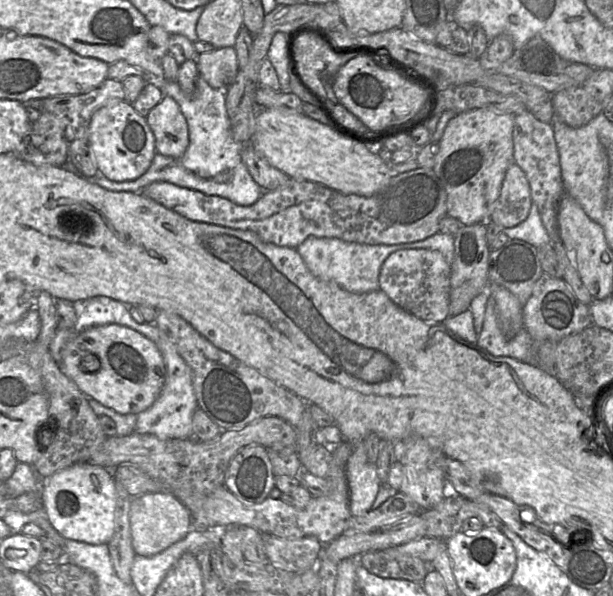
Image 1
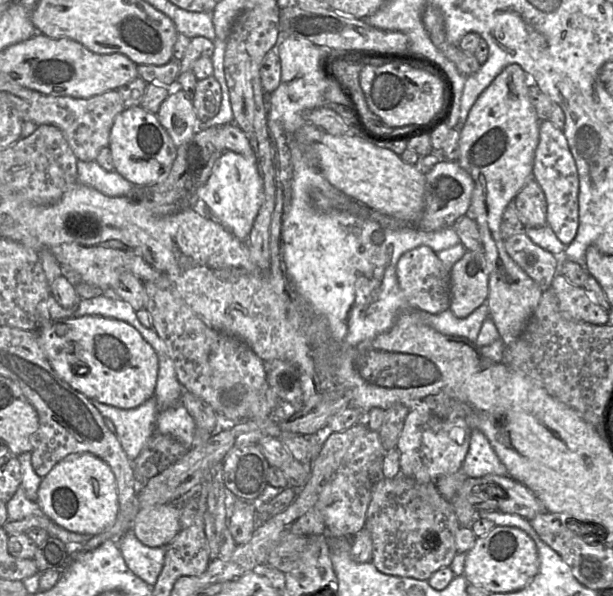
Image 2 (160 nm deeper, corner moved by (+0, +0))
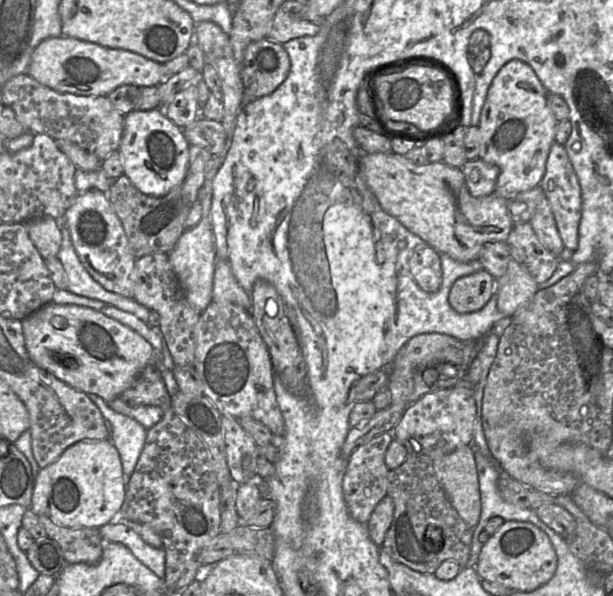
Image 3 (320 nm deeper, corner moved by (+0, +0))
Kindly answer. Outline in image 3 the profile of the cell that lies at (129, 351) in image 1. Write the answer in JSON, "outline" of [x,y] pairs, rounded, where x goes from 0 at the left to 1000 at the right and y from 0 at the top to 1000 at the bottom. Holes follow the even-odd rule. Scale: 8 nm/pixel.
{"outline":[[[86,507],[70,513],[36,537],[42,586],[51,604],[109,646],[140,661],[155,661],[179,674],[209,653],[245,611],[254,591],[230,562],[165,522],[127,512],[96,512]]]}

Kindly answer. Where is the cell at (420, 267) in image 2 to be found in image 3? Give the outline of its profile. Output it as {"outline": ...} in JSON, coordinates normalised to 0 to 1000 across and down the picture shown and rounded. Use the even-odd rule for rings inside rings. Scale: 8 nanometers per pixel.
{"outline":[[[700,409],[677,416],[667,436],[669,456],[680,478],[693,490],[713,490],[721,475],[716,424]]]}

